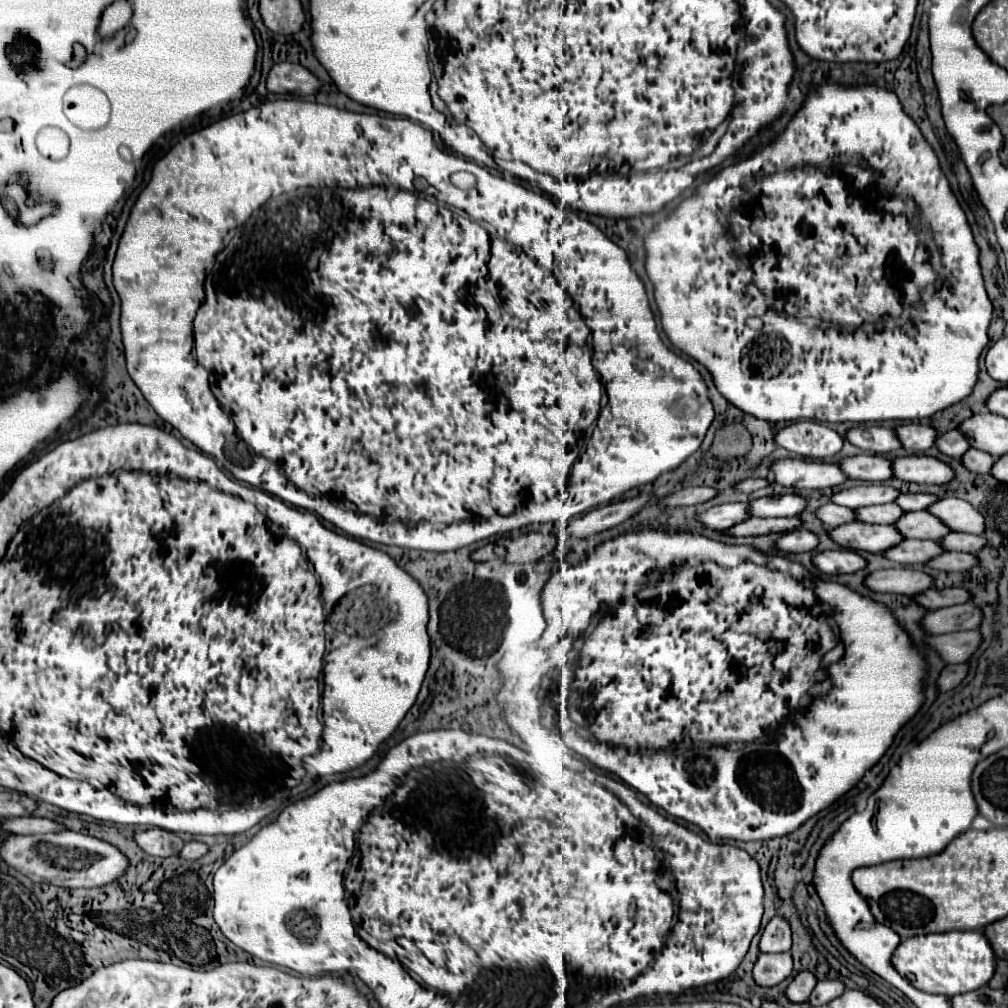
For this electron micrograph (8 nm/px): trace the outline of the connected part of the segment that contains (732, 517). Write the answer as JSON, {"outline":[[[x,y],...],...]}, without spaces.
{"outline":[[[732,503],[732,505],[716,505],[696,515],[696,521],[702,523],[706,529],[728,529],[732,523],[740,523],[748,519],[748,505],[746,503]]]}

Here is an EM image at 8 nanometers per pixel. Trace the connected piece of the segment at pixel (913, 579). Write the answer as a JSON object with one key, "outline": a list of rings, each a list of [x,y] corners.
{"outline":[[[880,569],[866,575],[864,585],[876,593],[900,593],[900,595],[916,595],[918,591],[926,591],[932,587],[932,577],[924,571],[916,569]]]}

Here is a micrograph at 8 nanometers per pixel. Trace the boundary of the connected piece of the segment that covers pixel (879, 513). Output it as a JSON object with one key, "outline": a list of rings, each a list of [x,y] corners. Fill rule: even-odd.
{"outline":[[[894,503],[884,505],[870,505],[870,507],[858,507],[854,509],[854,517],[862,523],[894,523],[902,515],[900,507],[894,507]]]}

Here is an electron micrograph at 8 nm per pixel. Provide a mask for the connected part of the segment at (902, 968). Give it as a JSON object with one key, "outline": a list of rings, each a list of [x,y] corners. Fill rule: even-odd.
{"outline":[[[948,931],[938,935],[918,935],[900,941],[892,955],[894,969],[916,989],[926,993],[940,993],[946,997],[976,991],[994,975],[994,951],[982,931]]]}

